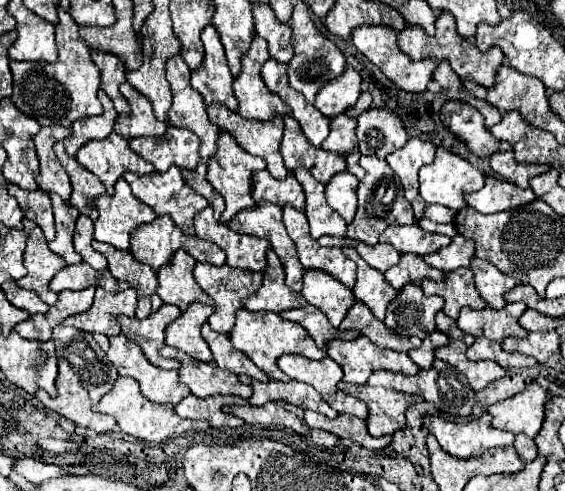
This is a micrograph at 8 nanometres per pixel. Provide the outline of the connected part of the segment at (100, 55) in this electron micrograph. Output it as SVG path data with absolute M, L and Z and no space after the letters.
M93 52L91 58L101 70L101 88L113 100L115 110L119 114L129 114L129 104L123 98L123 94L119 92L119 86L125 82L125 64L123 64L123 60L115 54L109 54L109 52Z

